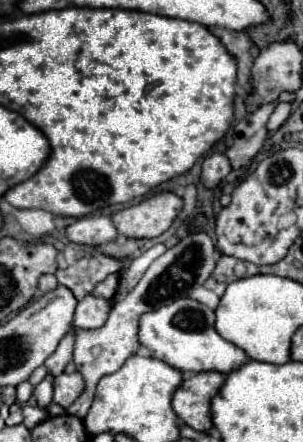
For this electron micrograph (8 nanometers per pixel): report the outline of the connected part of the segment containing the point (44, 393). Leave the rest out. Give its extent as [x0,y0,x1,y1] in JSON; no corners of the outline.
[34,375,54,409]

